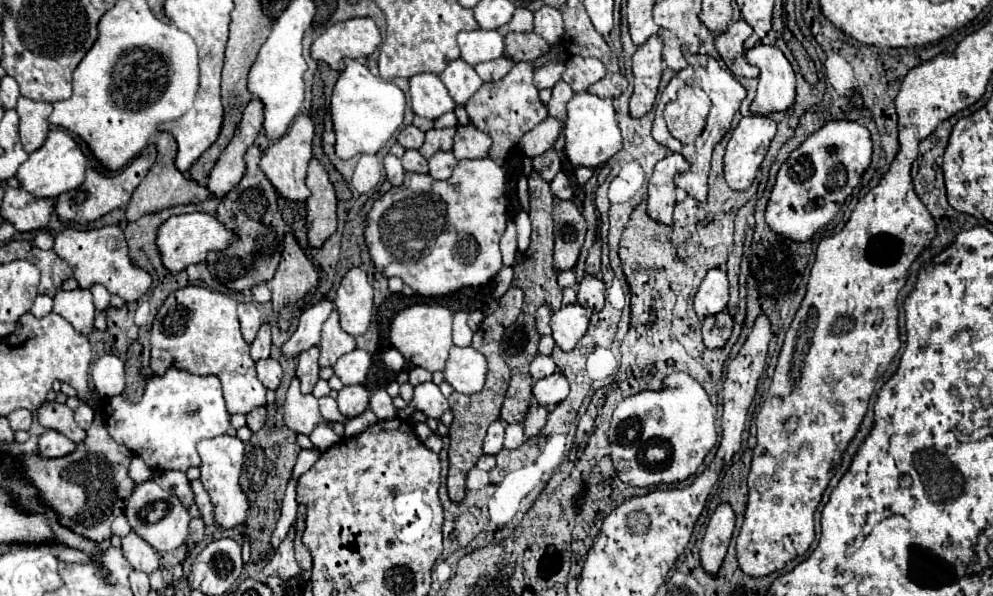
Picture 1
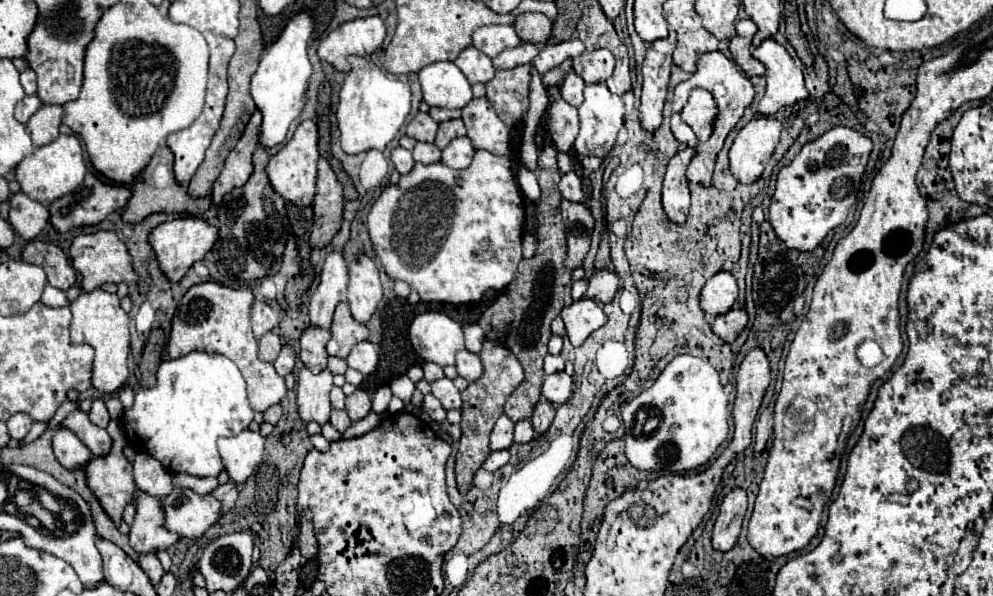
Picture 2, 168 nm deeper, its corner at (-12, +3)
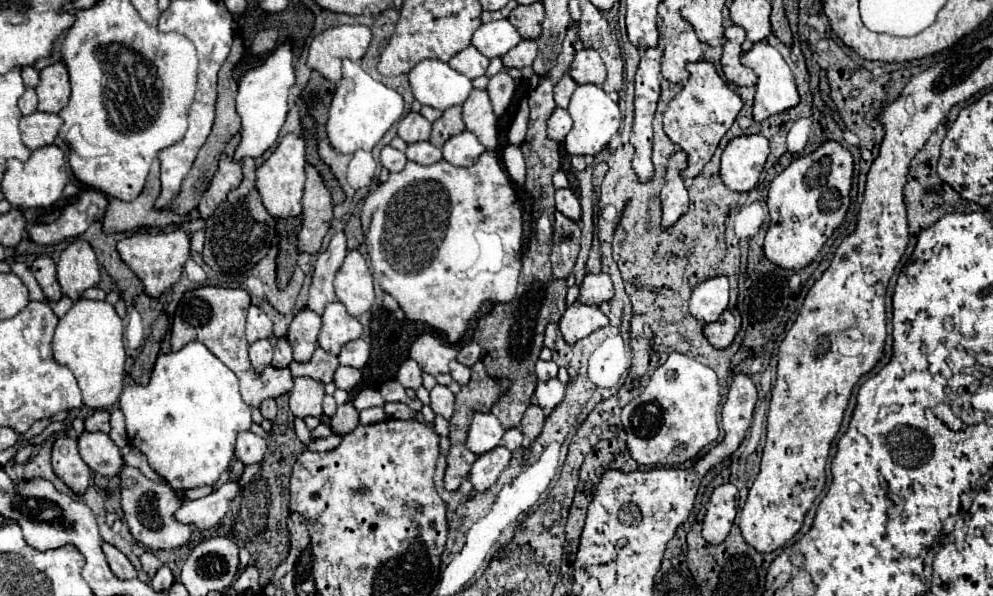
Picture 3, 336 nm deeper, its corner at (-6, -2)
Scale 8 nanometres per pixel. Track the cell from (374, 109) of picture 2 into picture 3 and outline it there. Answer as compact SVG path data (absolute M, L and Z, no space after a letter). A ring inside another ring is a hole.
M344 60L342 74L344 76L330 104L330 116L326 124L328 140L334 146L334 150L340 154L354 154L358 148L372 150L382 140L382 136L390 130L390 126L402 118L404 100L396 90L368 76L358 62Z

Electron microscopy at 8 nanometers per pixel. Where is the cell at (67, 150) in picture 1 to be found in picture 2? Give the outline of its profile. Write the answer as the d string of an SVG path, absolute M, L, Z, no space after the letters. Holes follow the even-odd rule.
M60 135L56 141L38 147L32 155L28 155L28 159L20 161L16 167L16 181L20 183L22 193L44 205L74 191L84 181L84 175L86 163L82 157L82 145L76 135Z

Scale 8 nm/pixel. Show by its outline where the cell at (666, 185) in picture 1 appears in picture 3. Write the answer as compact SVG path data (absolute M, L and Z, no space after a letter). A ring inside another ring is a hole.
M676 152L670 158L668 170L666 170L666 182L660 192L662 228L670 228L688 210L688 192L684 188L682 176L680 176L680 170L684 168L684 160L686 160L684 152Z

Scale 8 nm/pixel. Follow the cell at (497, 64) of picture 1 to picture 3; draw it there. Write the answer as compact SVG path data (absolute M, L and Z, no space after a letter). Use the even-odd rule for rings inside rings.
M522 40L518 46L514 46L502 56L502 64L504 68L524 68L532 66L534 58L536 58L536 40Z

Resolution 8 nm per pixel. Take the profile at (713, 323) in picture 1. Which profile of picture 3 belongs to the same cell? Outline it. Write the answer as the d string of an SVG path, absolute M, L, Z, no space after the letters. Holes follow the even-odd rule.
M726 310L716 322L704 326L704 336L714 348L726 348L732 344L738 330L740 330L740 316L734 316Z

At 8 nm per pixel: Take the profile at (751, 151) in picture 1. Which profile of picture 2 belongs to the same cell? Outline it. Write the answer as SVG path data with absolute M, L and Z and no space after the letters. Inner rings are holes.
M760 117L746 123L738 131L728 151L728 157L730 157L730 171L740 183L750 185L760 179L768 159L772 157L778 145L780 129L782 129L780 121Z

